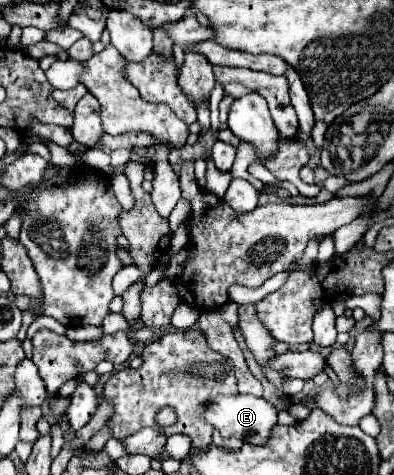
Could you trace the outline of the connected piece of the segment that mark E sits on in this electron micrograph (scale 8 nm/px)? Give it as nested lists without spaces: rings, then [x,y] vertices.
[[[237,394],[237,396],[217,396],[213,402],[209,402],[203,410],[203,418],[207,424],[211,424],[213,428],[217,428],[225,438],[235,436],[241,440],[251,440],[253,444],[263,444],[269,434],[271,428],[277,424],[277,408],[273,404],[269,404],[265,398],[257,398],[257,396],[245,396],[245,394]]]

